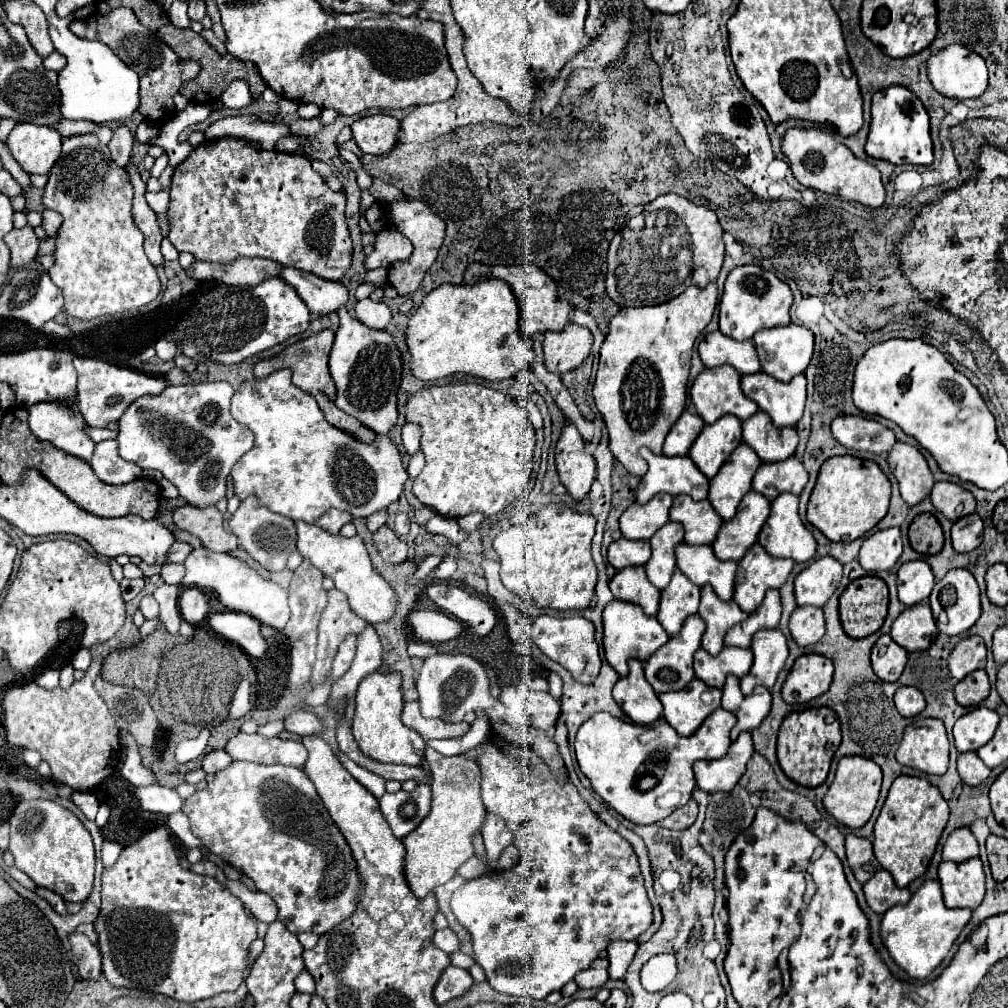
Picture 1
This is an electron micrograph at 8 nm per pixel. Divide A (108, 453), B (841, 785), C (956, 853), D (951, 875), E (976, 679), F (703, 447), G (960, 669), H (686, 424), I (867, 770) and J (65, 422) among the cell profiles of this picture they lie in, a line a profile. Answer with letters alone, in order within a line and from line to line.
A
B I
C
D
E
F
G
H
J

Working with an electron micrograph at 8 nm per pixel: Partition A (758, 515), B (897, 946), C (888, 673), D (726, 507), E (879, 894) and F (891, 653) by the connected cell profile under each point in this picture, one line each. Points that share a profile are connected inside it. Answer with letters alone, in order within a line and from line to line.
A
B
C F
D
E

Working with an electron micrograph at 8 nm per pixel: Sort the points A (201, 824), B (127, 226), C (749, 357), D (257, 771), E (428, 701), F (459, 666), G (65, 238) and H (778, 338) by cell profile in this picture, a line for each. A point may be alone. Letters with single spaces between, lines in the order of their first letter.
A D
B G
C
E F
H

